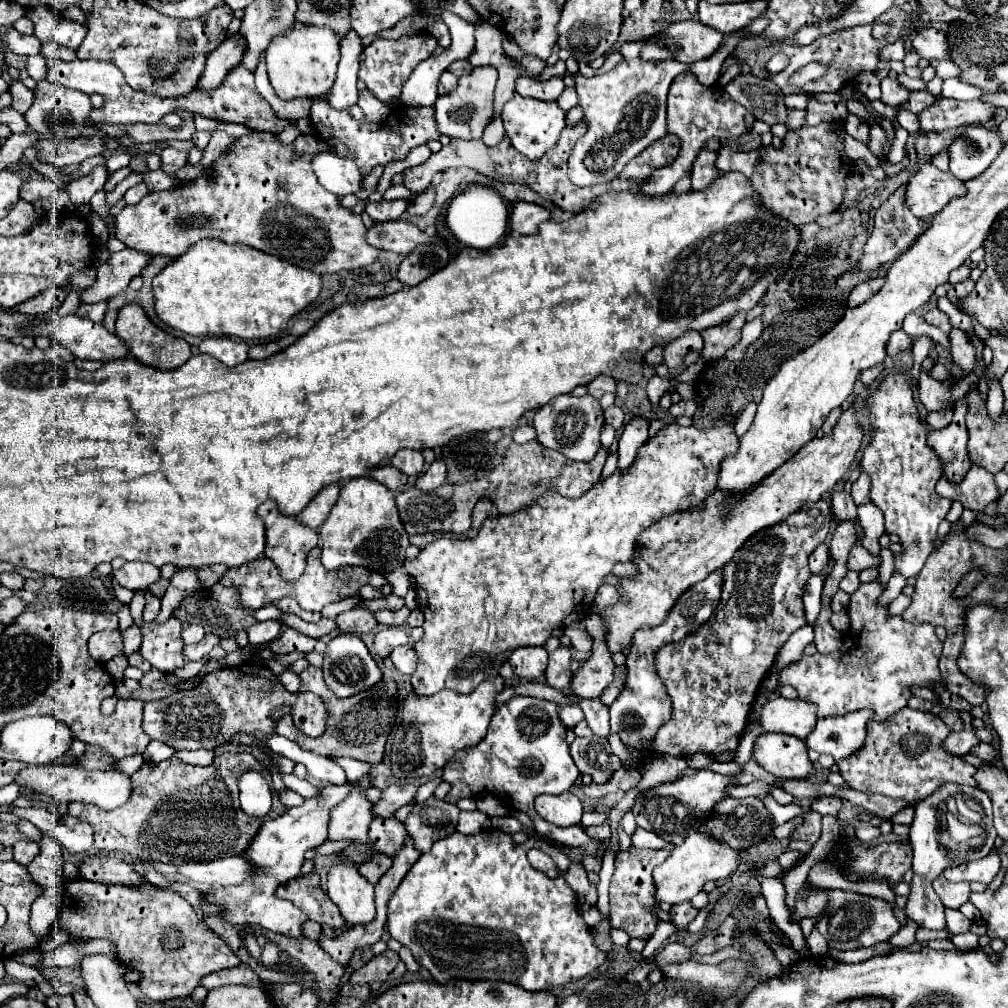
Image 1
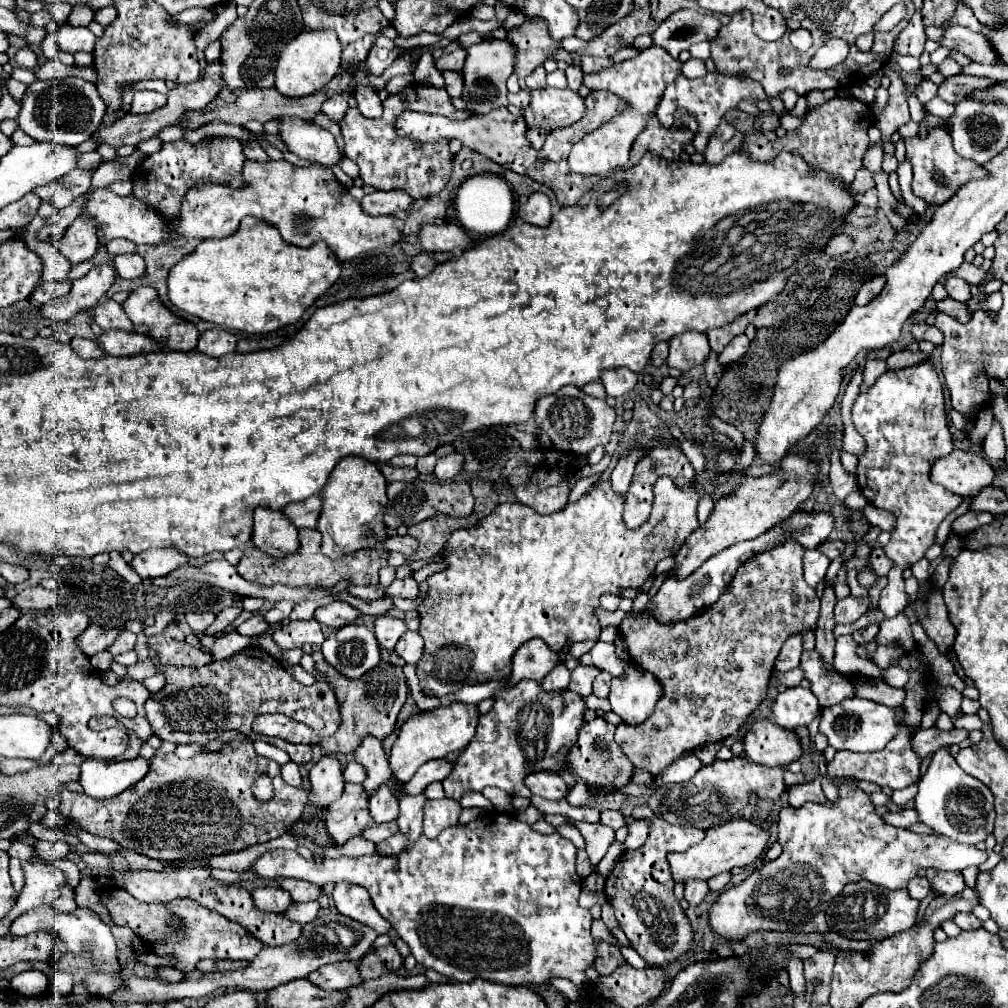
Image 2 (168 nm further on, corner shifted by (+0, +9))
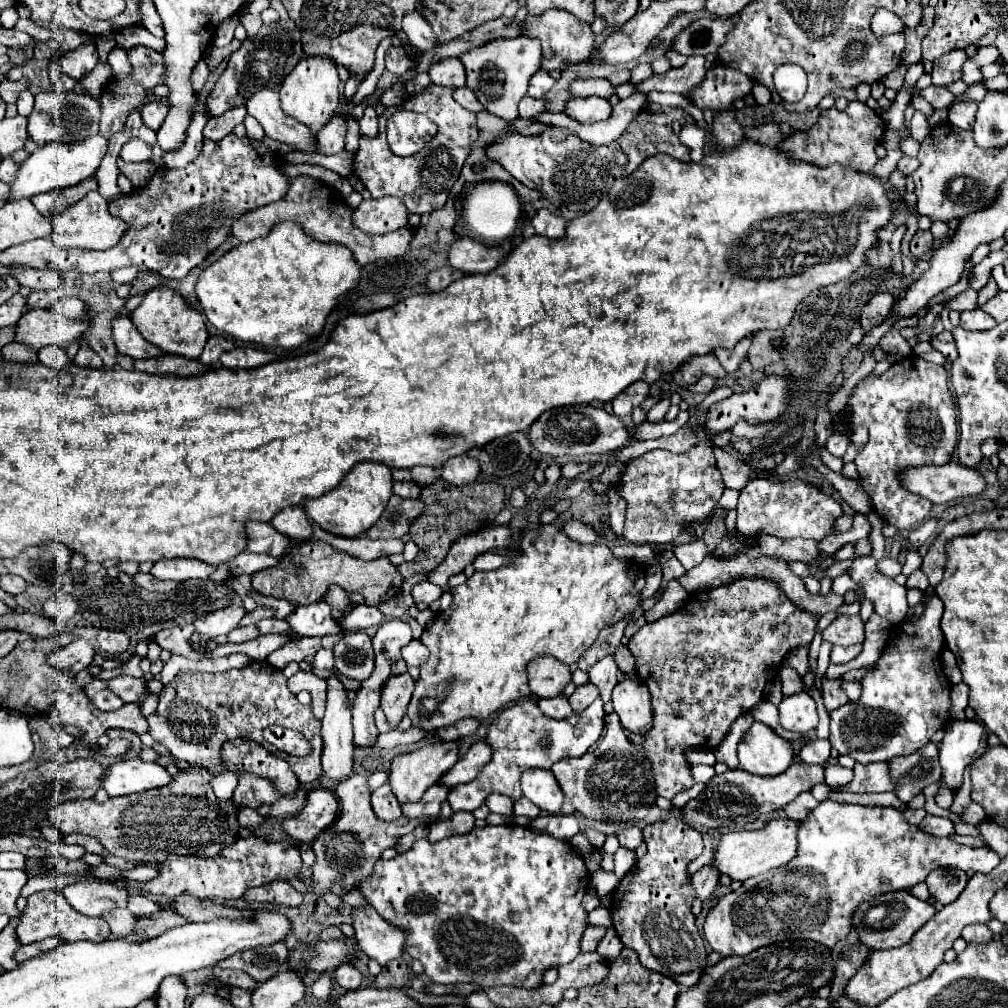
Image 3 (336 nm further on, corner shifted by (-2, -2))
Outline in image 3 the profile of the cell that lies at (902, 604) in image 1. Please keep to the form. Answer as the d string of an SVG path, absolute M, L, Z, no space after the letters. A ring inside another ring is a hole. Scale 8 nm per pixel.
M827 641L822 642L818 656L817 676L820 675L821 677L823 677L824 673L829 667L831 649L832 649L831 643Z

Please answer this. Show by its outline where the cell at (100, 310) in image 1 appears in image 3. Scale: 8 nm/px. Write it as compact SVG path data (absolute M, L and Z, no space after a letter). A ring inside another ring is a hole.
M126 315L114 319L114 341L118 345L118 351L122 355L130 355L132 359L156 359L164 355L162 349L154 347L152 343L140 337L140 331Z

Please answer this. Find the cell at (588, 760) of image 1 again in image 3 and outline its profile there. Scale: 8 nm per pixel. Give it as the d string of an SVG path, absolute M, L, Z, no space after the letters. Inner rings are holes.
M616 713L606 715L604 731L592 749L588 749L582 757L558 761L552 767L552 773L574 809L594 821L642 819L648 809L656 805L652 763L644 759L638 745L630 743Z

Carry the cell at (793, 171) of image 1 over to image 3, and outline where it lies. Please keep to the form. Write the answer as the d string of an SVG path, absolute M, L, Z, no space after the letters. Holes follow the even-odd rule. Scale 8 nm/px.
M854 101L844 111L838 111L836 107L822 111L822 115L814 127L810 127L808 131L792 133L782 143L782 149L790 151L792 159L802 159L802 161L808 161L818 167L828 167L832 163L840 163L840 165L852 167L856 171L872 173L872 169L878 161L874 149L882 141L884 129L886 129L886 123L882 117L878 117L876 111L872 111L866 103Z

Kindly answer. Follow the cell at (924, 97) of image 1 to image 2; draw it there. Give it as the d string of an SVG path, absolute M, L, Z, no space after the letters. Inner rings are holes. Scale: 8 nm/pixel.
M956 74L952 78L946 78L940 86L938 86L938 96L950 104L956 104L958 100L964 100L964 94L968 94L968 90L976 90L976 88L984 88L984 86L992 86L994 80L990 78L976 78L976 76L966 76L966 74Z

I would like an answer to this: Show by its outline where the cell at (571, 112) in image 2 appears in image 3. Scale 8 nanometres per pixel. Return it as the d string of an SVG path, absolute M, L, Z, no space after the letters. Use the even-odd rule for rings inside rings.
M582 97L582 99L572 99L566 105L566 111L572 119L578 123L596 123L604 121L612 115L612 103L604 97Z

